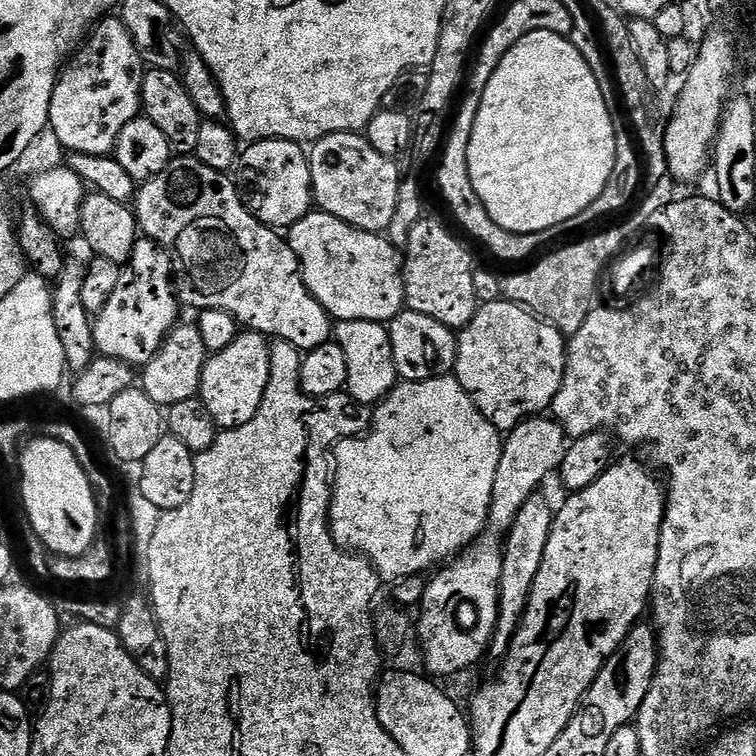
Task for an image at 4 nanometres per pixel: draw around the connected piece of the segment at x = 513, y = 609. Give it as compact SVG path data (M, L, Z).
M538 491L526 498L526 506L518 510L518 518L514 518L514 526L510 526L502 544L504 557L502 578L499 588L496 589L496 629L492 632L492 640L487 650L487 655L493 656L496 662L503 661L508 655L510 642L526 614L530 590L534 586L534 578L538 578L538 569L542 566L542 554L546 554L546 542L550 538L554 508L553 505L548 505L544 495L543 491Z

